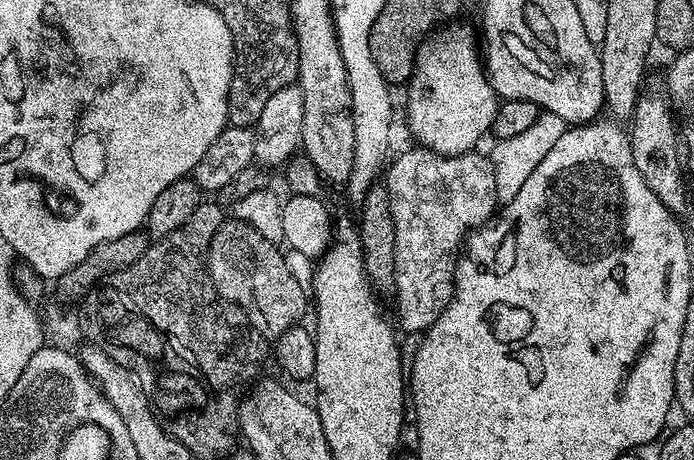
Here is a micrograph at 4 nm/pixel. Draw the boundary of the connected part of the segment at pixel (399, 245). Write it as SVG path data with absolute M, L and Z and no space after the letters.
M412 146L409 152L402 153L394 160L386 168L390 214L394 216L394 301L400 311L399 327L404 327L408 332L423 334L442 314L442 310L446 310L452 295L456 293L456 266L470 233L481 228L497 211L494 166L491 159L485 153L483 156L480 150L464 152L460 156L443 156L419 146Z

